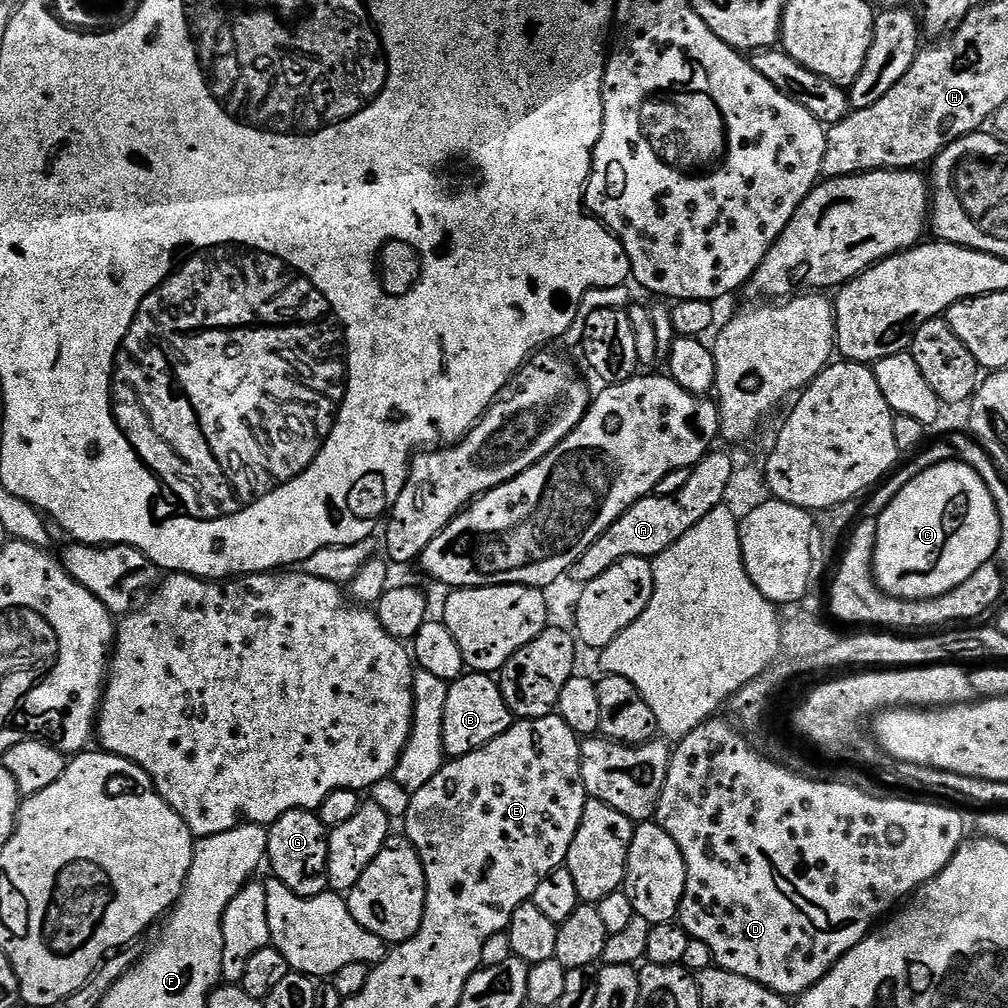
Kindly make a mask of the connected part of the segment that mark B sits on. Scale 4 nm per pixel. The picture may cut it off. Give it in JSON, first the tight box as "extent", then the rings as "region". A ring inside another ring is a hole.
{"extent":[444,671,514,758],"region":[[[465,671],[464,675],[451,681],[446,694],[444,711],[444,754],[448,758],[459,758],[494,742],[506,730],[510,730],[514,717],[506,698],[502,698],[500,681],[487,672]]]}

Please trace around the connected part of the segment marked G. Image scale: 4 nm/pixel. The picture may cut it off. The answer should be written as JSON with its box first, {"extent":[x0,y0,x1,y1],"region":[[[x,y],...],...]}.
{"extent":[267,808,329,896],"region":[[[299,808],[279,816],[268,828],[267,867],[272,867],[271,875],[282,881],[294,894],[299,896],[321,896],[329,891],[328,887],[328,833],[319,815],[315,811]]]}

